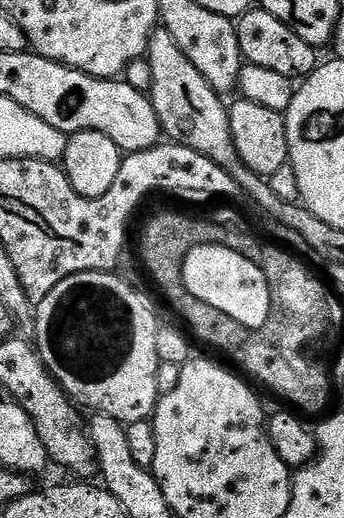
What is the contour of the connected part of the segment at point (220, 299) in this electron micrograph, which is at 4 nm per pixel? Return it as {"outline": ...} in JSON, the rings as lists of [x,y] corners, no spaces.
{"outline":[[[199,245],[190,250],[184,260],[184,288],[194,299],[218,307],[222,315],[234,319],[244,331],[261,329],[270,315],[272,296],[266,275],[238,251],[230,251],[230,247]]]}

